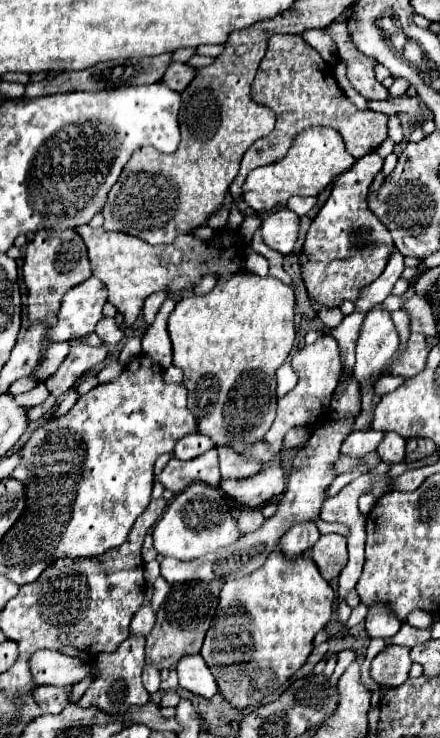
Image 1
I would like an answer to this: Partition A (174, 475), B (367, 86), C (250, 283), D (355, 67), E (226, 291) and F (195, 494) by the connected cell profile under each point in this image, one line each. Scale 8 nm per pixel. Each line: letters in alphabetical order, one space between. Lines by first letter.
A
B D
C E
F

